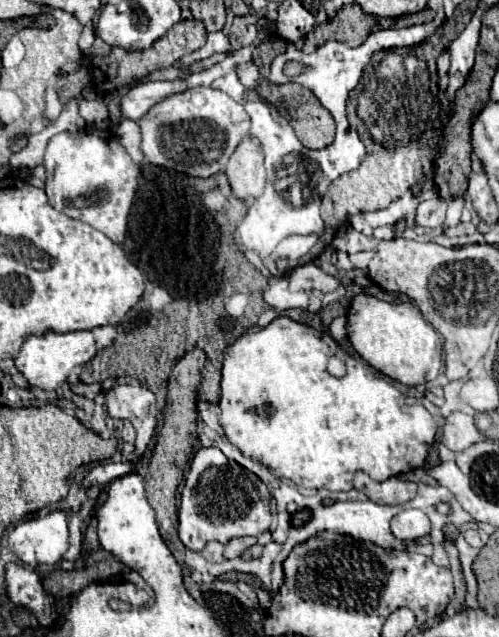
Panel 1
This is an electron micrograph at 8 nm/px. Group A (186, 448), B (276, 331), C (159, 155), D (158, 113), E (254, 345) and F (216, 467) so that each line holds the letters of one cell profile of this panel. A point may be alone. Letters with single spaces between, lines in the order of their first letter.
A
B E
C D
F

